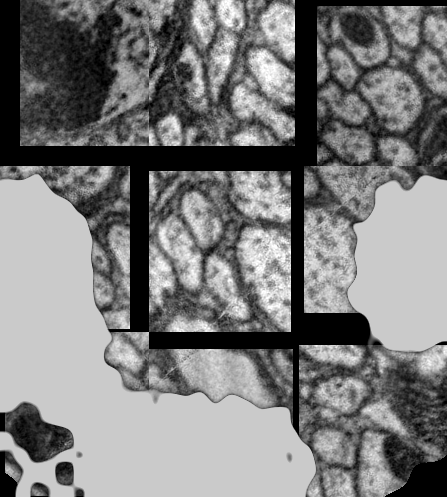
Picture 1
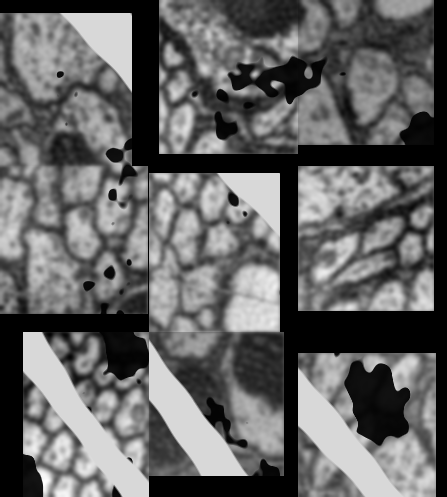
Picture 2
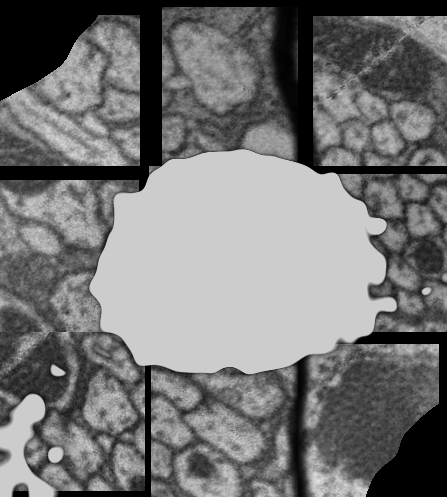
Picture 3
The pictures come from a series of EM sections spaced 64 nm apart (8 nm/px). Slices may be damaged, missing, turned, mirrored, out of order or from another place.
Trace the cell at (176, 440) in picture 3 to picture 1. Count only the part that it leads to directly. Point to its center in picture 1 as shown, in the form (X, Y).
(346, 105)

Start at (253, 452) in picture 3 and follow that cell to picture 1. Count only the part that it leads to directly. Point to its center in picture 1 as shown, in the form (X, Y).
(280, 83)

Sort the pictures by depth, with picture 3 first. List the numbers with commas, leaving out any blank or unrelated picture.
3, 2, 1

